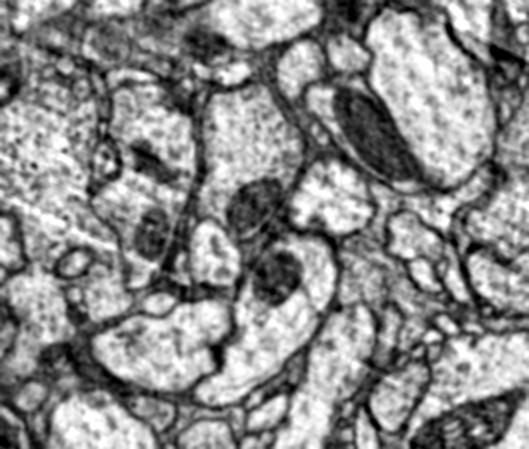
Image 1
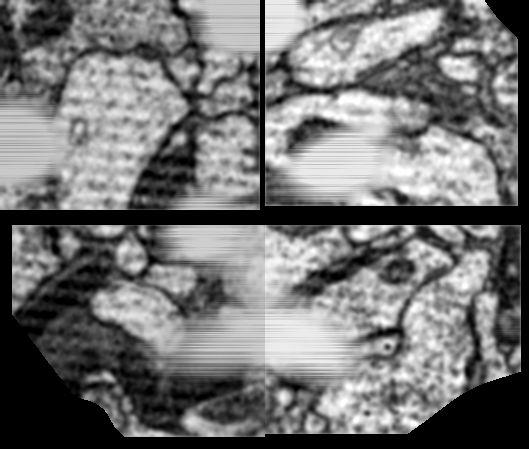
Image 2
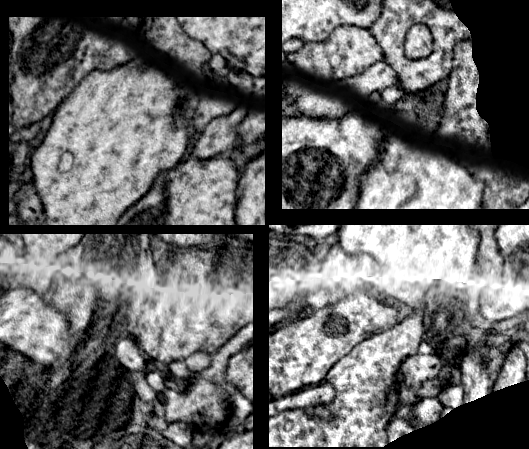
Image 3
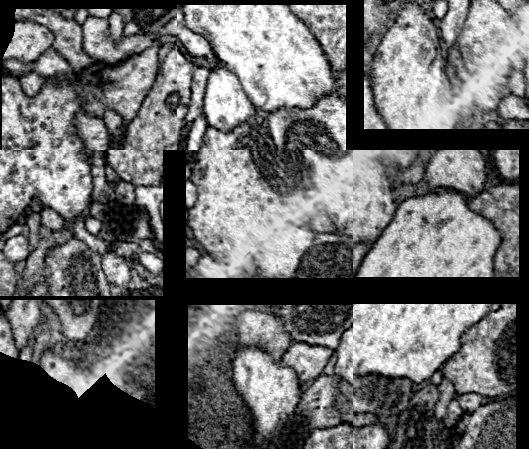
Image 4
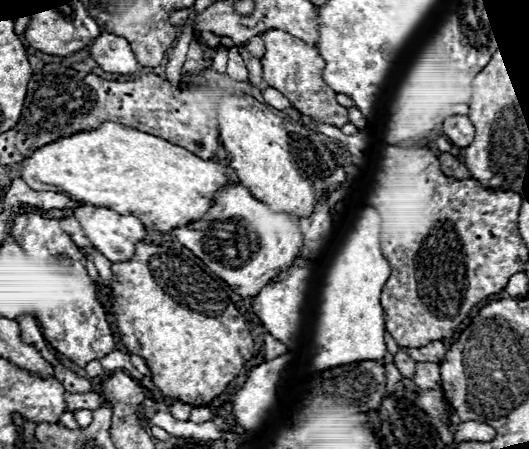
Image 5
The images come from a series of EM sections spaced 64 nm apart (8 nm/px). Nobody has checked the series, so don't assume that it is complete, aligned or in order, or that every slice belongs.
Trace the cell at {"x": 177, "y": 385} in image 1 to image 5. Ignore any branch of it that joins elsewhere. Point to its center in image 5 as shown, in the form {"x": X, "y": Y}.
{"x": 122, "y": 168}

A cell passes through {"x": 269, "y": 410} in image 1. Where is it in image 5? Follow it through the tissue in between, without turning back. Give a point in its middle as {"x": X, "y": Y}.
{"x": 111, "y": 53}

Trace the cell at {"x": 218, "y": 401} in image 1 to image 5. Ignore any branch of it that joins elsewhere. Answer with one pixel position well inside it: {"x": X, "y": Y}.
{"x": 238, "y": 238}

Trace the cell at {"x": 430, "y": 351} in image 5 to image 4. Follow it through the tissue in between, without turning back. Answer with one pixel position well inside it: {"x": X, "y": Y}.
{"x": 471, "y": 401}

